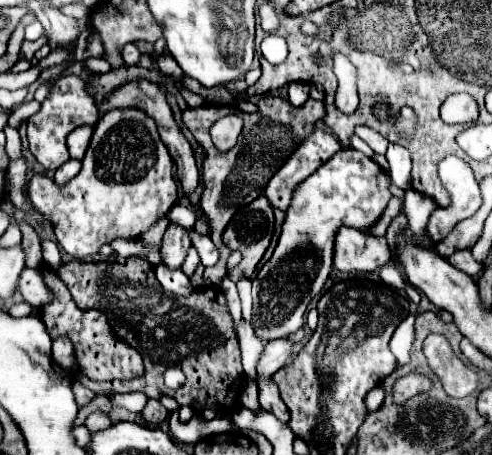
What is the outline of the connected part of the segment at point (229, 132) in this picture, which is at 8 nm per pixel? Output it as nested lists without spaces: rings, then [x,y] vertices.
[[[227,115],[211,127],[211,139],[215,147],[225,153],[237,143],[241,129],[243,129],[243,119],[239,115]]]

